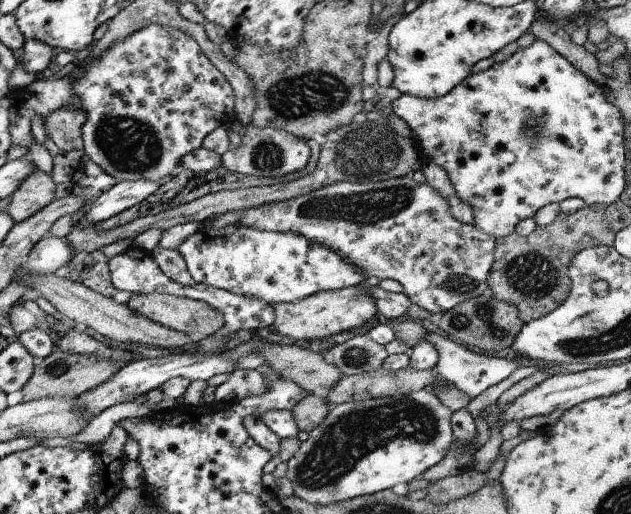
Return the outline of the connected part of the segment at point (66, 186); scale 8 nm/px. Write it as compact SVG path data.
M83 149L56 154L52 158L51 178L55 184L54 199L80 196L84 204L78 212L83 214L88 204L118 184L116 178L98 168Z

